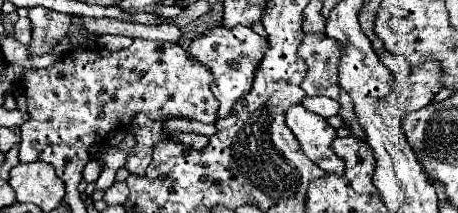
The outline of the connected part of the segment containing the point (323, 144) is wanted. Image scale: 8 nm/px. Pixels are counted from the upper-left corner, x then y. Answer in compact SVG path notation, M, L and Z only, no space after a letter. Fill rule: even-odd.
M303 105L287 109L287 125L301 143L303 153L327 173L341 173L343 161L331 151L331 141L337 137L327 121Z

